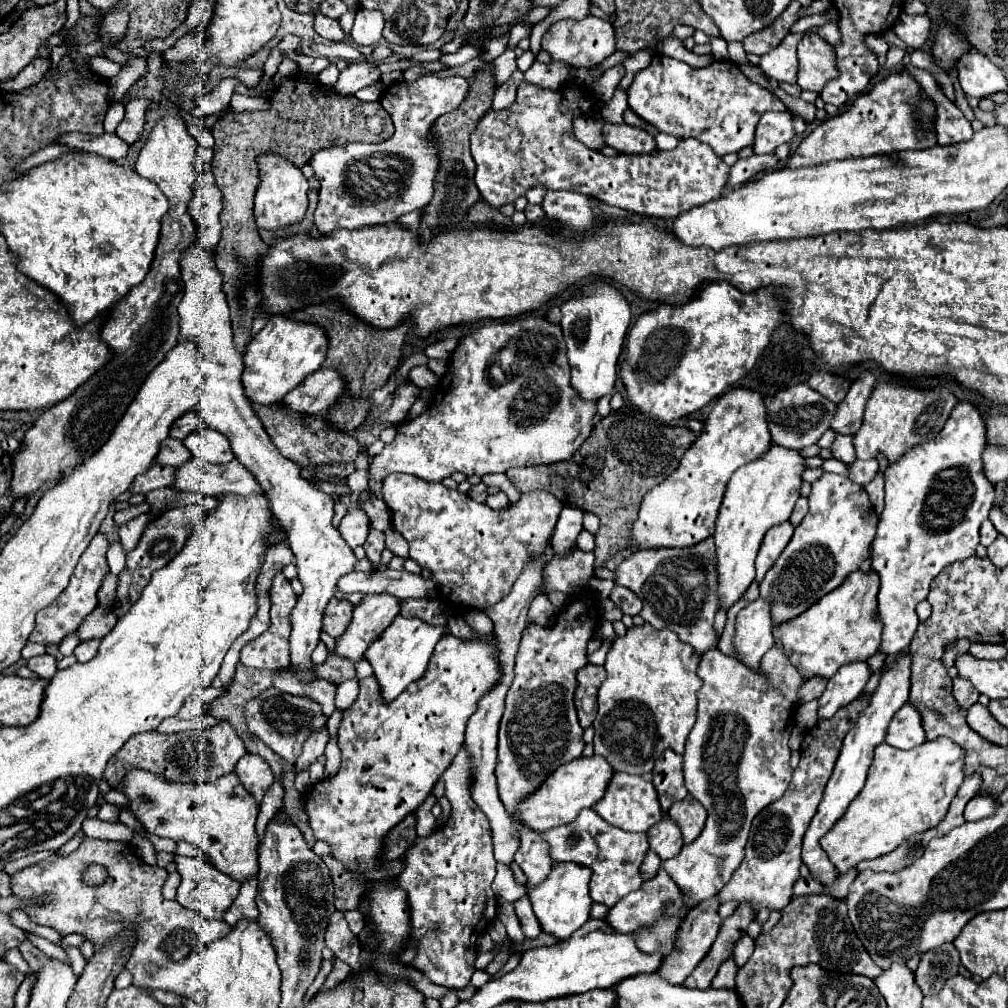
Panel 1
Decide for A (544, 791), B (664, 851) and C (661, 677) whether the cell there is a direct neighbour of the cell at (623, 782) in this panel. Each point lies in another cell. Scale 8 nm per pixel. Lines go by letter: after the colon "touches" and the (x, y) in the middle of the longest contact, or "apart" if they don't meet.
A: touches (605, 790)
B: touches (655, 824)
C: touches (628, 773)

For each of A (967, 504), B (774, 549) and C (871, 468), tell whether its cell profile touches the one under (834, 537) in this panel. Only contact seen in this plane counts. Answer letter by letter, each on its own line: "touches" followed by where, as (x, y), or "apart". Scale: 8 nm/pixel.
A: touches (874, 536)
B: touches (779, 554)
C: touches (855, 482)

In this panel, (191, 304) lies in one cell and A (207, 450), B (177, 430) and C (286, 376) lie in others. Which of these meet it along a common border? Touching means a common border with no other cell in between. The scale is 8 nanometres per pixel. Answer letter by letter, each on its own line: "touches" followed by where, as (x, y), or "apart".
A: touches (224, 436)
B: touches (198, 416)
C: touches (241, 376)

